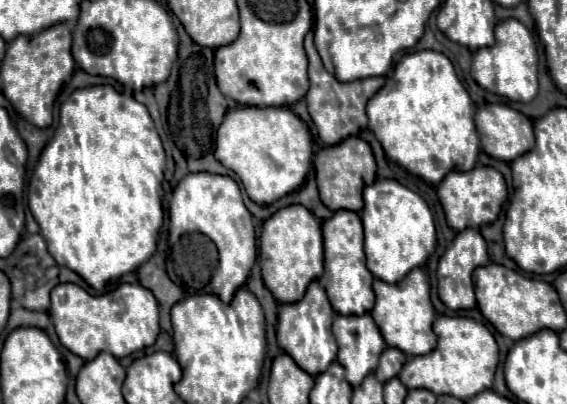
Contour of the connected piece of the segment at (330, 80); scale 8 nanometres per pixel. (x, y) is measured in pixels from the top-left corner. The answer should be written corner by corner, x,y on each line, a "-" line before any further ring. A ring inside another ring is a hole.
310,31
304,37
304,49
308,55
308,77
310,77
310,89
306,93
308,101
308,113
312,117
312,123
318,129
318,137
324,145
336,145
342,139
350,135
358,135
368,127
368,117
366,117
366,103
368,99
384,85
384,77
368,77
368,79
358,79
352,83
340,83
336,77
332,77
322,61
320,55
314,49
314,32

